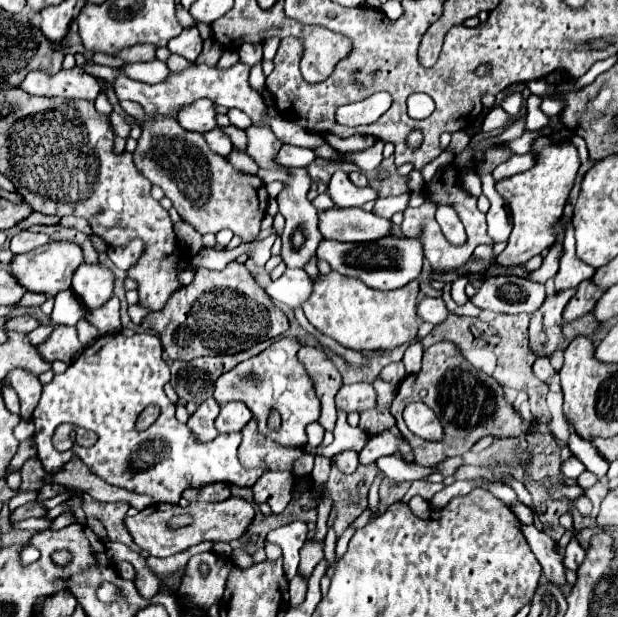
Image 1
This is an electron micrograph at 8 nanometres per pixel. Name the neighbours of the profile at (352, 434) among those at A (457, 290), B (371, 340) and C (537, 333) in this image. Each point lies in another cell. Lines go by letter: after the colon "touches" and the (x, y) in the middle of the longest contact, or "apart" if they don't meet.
A: apart
B: apart
C: apart

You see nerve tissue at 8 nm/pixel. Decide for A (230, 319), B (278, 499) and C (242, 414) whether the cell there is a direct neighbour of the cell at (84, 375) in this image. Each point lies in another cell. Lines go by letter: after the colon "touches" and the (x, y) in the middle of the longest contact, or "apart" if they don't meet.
A: touches (159, 340)
B: touches (260, 478)
C: touches (230, 432)

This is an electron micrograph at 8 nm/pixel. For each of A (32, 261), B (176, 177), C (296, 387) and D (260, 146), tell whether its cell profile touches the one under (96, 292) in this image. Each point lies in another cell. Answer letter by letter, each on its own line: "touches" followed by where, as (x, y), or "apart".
A: touches (73, 273)
B: apart
C: apart
D: apart

